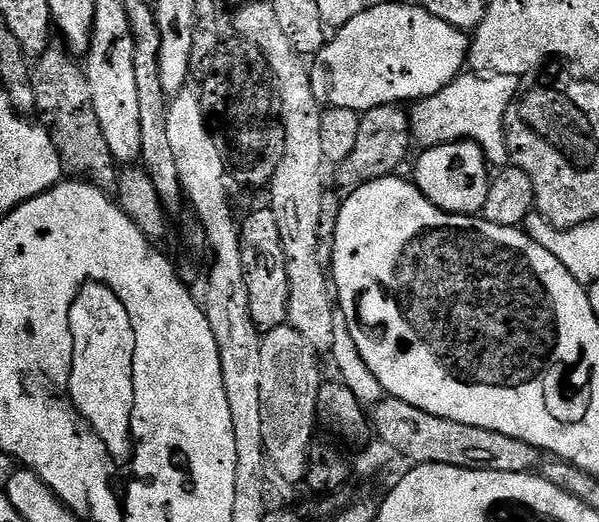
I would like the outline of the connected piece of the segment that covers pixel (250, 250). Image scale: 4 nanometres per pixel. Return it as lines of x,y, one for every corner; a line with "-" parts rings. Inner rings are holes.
263,205
260,211
255,211
241,223
241,257
247,263
247,288
249,289
249,305
253,313
253,321
259,326
260,332
266,333
284,326
289,313
289,269
285,261
285,249
281,249
281,232
277,229
277,217
270,206

